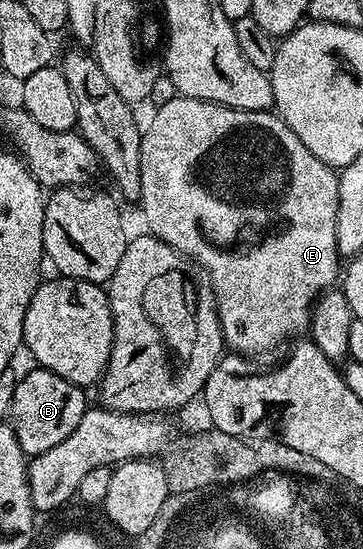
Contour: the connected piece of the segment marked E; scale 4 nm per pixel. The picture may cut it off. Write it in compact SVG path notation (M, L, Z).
M172 95L169 101L164 101L156 109L156 114L152 117L149 125L145 124L142 129L140 138L142 143L142 191L140 192L139 208L144 208L144 221L148 224L147 232L151 236L156 237L162 243L166 243L170 247L174 247L181 255L188 258L189 261L195 263L206 274L209 285L212 286L212 294L216 296L216 314L220 317L220 329L224 333L224 344L229 350L235 351L240 355L249 355L248 353L264 353L267 349L272 349L275 345L283 343L287 337L296 339L301 336L300 333L309 328L312 319L312 306L316 303L316 298L321 293L333 288L337 284L338 278L342 273L342 258L338 251L338 243L336 242L336 224L338 223L338 187L340 186L340 178L337 170L330 168L326 163L322 163L322 159L318 159L318 155L314 155L306 147L306 143L302 143L302 139L298 139L298 135L294 135L294 131L290 131L290 127L286 127L284 120L272 111L242 111L241 109L231 109L225 105L218 103L210 103L202 99L194 99L193 97L181 97Z

